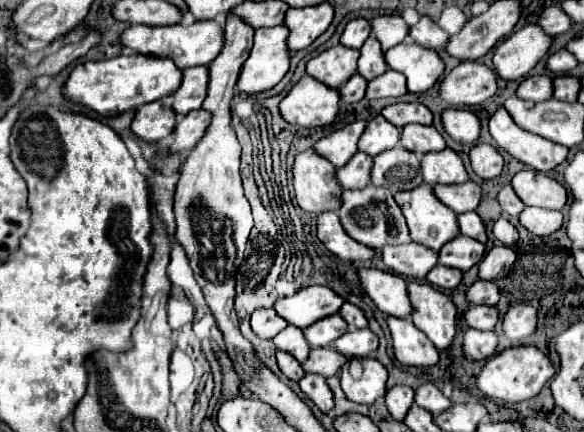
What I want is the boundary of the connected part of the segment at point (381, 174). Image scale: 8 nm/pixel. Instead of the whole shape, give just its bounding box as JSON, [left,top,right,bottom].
[370,146,422,192]

